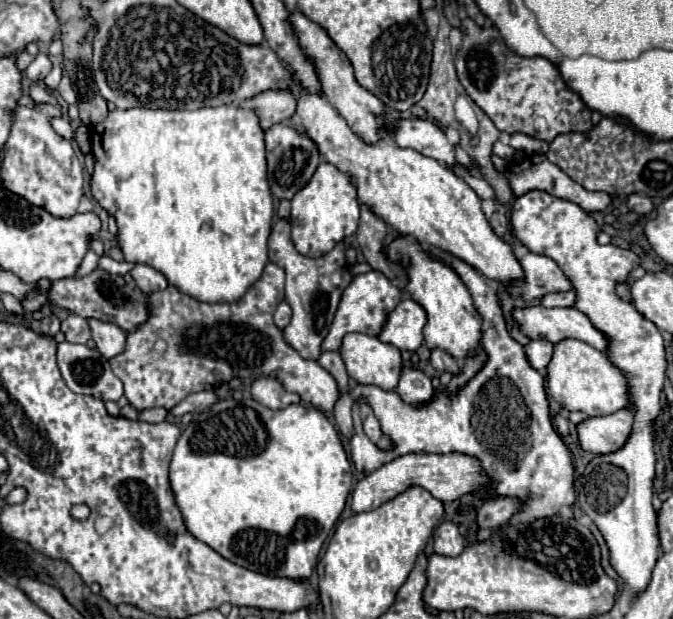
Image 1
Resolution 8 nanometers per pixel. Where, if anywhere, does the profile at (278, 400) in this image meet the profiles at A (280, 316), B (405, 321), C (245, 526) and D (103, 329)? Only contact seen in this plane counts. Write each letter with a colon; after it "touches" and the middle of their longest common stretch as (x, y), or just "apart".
A: apart
B: apart
C: touches (272, 408)
D: apart

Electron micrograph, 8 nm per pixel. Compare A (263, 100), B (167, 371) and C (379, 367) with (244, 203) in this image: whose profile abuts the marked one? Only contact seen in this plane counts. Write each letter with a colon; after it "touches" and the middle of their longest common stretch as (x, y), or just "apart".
A: touches (257, 114)
B: touches (219, 301)
C: apart

